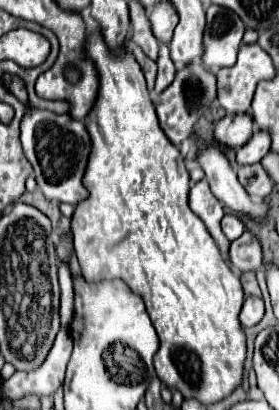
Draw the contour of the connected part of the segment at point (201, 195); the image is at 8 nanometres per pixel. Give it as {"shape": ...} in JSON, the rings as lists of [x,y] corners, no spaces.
{"shape":[[[206,179],[198,181],[192,189],[190,189],[190,209],[204,221],[208,233],[214,237],[222,257],[226,259],[226,263],[230,263],[228,257],[228,249],[230,249],[230,241],[226,239],[226,235],[220,229],[220,221],[224,217],[224,205],[212,195]]]}

